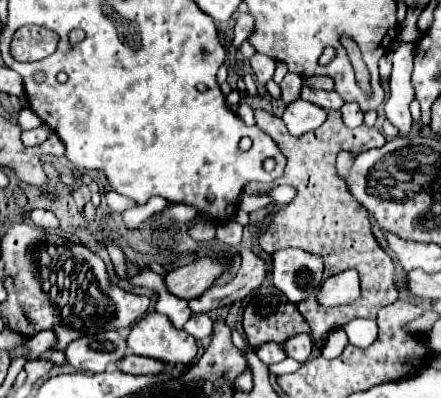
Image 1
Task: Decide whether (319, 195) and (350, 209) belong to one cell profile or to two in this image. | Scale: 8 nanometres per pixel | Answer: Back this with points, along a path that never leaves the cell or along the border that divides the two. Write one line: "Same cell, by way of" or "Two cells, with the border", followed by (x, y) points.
Same cell, by way of (334, 204)

